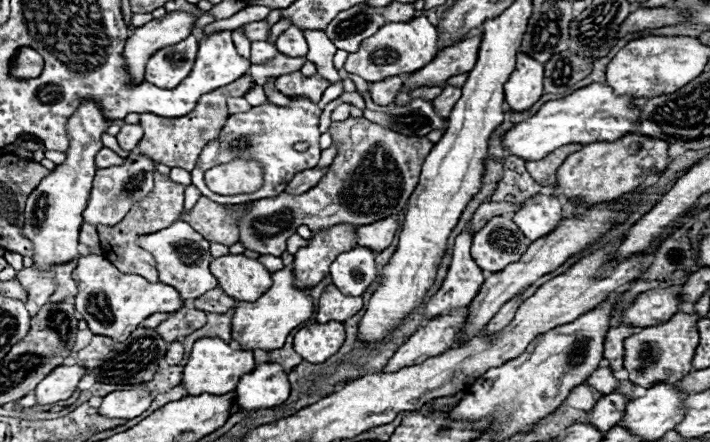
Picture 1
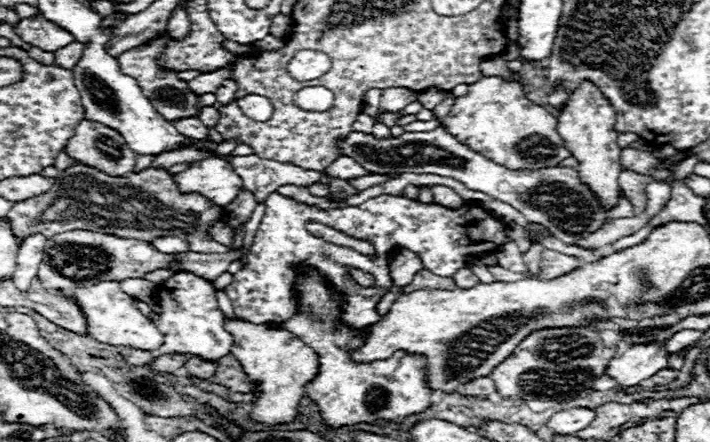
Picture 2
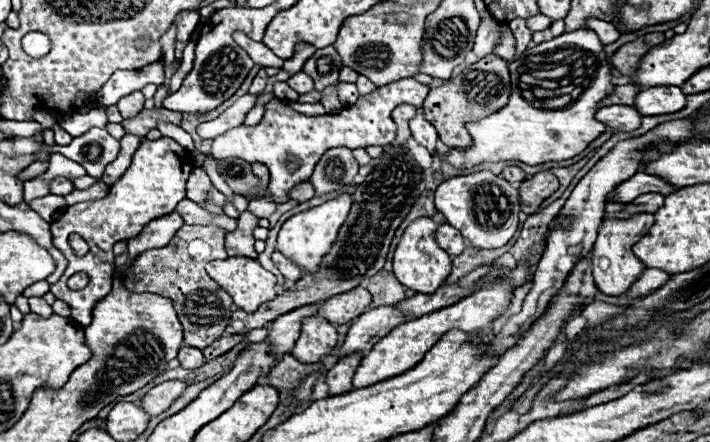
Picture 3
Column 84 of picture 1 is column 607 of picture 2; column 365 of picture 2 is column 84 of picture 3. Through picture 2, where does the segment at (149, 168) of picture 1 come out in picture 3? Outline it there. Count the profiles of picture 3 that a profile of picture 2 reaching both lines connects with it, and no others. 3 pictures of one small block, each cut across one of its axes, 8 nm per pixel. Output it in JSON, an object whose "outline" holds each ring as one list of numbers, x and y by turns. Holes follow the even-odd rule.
{"outline":[[90,128,82,136,72,138,68,146,52,146,48,152,60,152,70,160,82,164,88,170,88,176,100,178,104,168,116,160,120,152,120,142,102,128]]}

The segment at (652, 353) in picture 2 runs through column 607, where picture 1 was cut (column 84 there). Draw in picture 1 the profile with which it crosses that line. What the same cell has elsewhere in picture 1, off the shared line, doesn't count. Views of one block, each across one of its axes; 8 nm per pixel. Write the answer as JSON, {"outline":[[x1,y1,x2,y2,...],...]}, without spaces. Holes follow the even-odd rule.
{"outline":[[82,364,58,366,30,394,36,396,36,404,56,404,72,396,84,374,86,370]]}

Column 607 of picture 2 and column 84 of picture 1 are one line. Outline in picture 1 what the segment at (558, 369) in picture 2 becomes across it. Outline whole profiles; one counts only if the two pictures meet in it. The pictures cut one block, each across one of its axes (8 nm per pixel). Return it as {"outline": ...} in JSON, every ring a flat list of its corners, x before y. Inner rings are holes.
{"outline":[[138,328,130,334,126,342,114,342,106,336,92,336,90,344,84,346,76,358,82,362,88,374,94,374,98,382,104,384,142,384,150,382,156,370,160,368,160,362,164,360,168,350,168,342,164,342,156,330,152,328]]}

